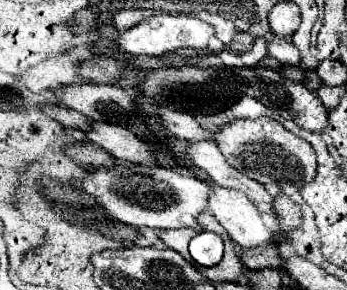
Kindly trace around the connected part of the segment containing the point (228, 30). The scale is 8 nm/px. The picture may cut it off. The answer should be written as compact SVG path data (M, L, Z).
M203 10L203 12L199 14L199 18L205 20L205 22L209 22L209 24L215 28L215 36L217 36L223 44L229 44L231 38L237 34L237 28L233 26L233 22L227 22L227 20L221 18L219 14L213 14L213 12Z

